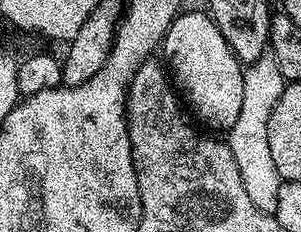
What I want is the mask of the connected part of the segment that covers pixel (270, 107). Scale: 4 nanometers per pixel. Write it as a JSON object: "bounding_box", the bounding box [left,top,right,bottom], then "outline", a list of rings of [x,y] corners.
{"bounding_box":[225,56,285,214],"outline":[[[270,56],[258,58],[255,63],[246,67],[243,75],[243,87],[245,96],[241,96],[241,116],[237,116],[237,124],[226,135],[225,141],[233,152],[233,160],[237,160],[237,168],[241,172],[241,184],[245,186],[245,192],[249,200],[266,214],[274,214],[277,208],[277,192],[281,185],[281,179],[277,167],[273,164],[272,153],[269,152],[269,126],[272,118],[276,117],[277,107],[280,105],[285,87],[285,79],[277,60]]]}

